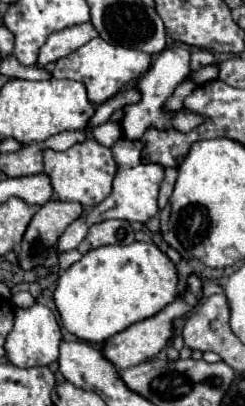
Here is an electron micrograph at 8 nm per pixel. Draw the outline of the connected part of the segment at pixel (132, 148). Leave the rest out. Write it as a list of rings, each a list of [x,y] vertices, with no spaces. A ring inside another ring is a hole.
[[[123,137],[111,149],[113,149],[113,157],[115,157],[115,163],[117,163],[117,173],[115,173],[115,179],[113,179],[111,195],[103,203],[99,203],[89,215],[75,219],[65,229],[65,233],[61,235],[61,239],[57,243],[59,253],[77,249],[77,245],[87,235],[89,227],[95,225],[95,223],[101,223],[101,221],[107,221],[107,219],[125,219],[125,221],[145,223],[153,215],[157,215],[157,211],[159,211],[157,209],[157,193],[159,193],[159,185],[161,185],[161,181],[165,177],[165,169],[161,165],[157,165],[157,163],[141,163],[143,161],[143,155],[141,155],[143,143],[141,141],[131,141],[131,139]]]

